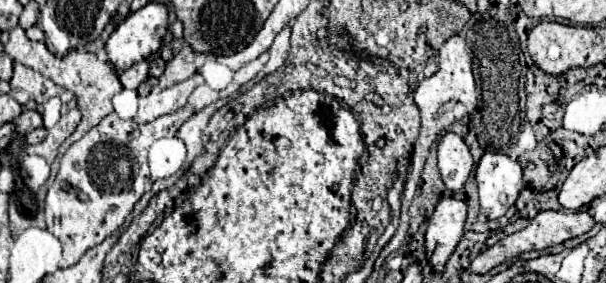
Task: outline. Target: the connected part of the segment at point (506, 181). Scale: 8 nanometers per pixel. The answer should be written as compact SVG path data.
M486 152L476 168L476 182L480 194L480 206L490 210L490 218L500 218L518 198L522 188L522 166L502 152Z

